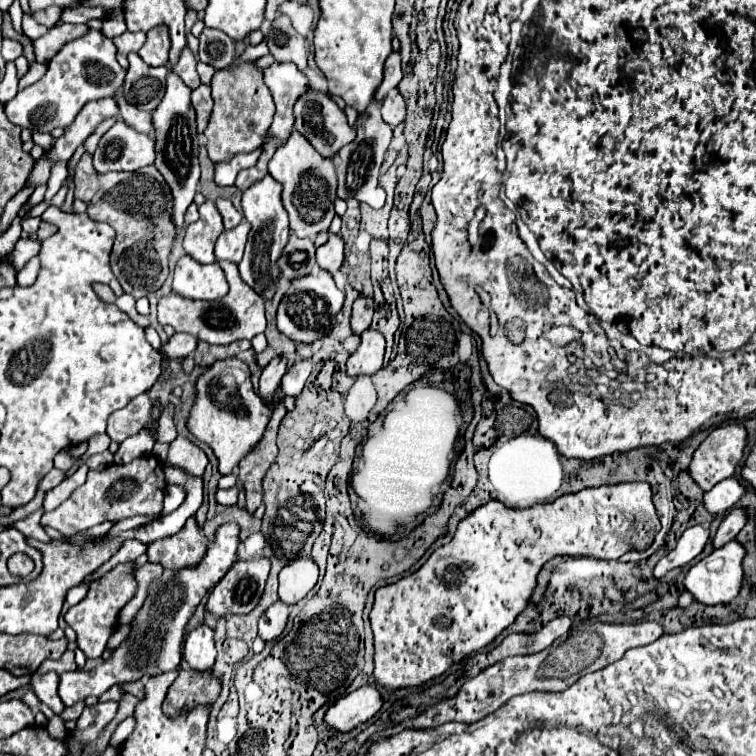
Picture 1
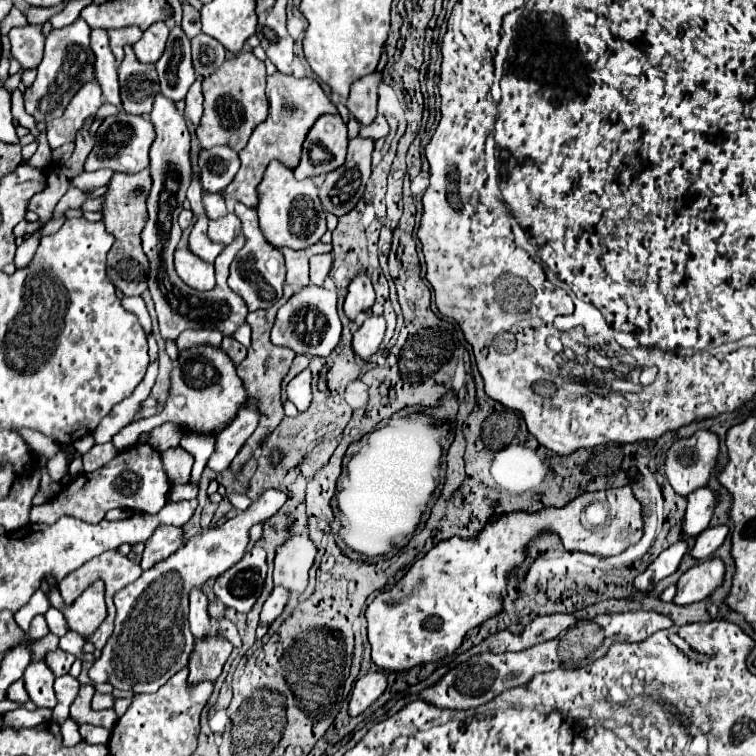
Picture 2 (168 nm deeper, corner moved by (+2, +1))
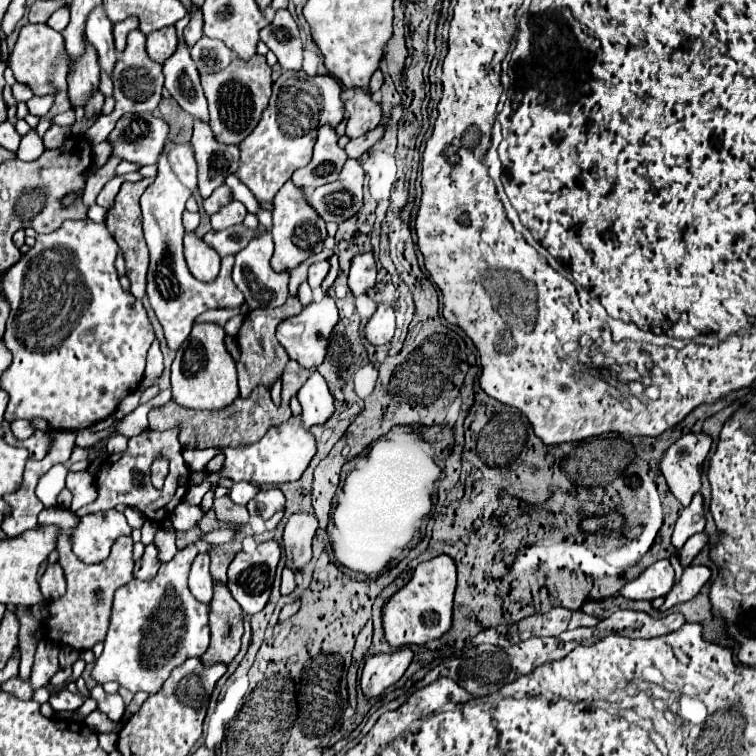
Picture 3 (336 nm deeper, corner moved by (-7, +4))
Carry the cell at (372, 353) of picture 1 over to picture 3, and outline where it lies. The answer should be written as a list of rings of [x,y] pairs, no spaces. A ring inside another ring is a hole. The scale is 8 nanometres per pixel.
[[[380,303],[376,313],[370,317],[366,325],[366,339],[372,345],[386,345],[394,337],[396,331],[396,313],[390,305]]]

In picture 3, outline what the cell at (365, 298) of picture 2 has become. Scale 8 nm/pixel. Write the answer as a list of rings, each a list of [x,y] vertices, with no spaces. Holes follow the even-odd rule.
[[[360,253],[352,257],[350,263],[350,275],[348,275],[348,287],[354,295],[360,295],[368,289],[372,289],[376,283],[376,261],[372,253]]]

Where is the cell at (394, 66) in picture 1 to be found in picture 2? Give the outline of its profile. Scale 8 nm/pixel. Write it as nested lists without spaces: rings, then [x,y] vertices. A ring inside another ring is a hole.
[[[373,72],[363,76],[351,86],[351,94],[347,98],[349,112],[361,122],[369,124],[377,116],[377,88],[383,82],[383,72]]]

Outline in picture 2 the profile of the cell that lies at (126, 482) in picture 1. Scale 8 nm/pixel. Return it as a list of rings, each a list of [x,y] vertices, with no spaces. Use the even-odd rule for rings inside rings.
[[[135,444],[129,450],[119,452],[105,468],[79,474],[57,496],[41,506],[31,508],[31,522],[55,524],[61,516],[75,516],[87,524],[101,522],[111,508],[129,508],[145,514],[157,514],[167,504],[167,490],[171,484],[161,466],[161,454],[149,444]]]

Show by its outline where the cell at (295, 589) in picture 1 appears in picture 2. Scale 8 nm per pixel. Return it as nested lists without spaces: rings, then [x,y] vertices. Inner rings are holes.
[[[291,536],[275,556],[275,584],[289,592],[303,594],[315,556],[317,548],[307,536]]]

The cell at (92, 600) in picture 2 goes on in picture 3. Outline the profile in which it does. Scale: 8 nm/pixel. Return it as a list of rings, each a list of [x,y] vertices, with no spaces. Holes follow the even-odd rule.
[[[48,565],[42,579],[40,579],[40,589],[44,599],[56,599],[58,595],[62,595],[66,591],[66,581],[62,575],[62,567],[56,565]]]

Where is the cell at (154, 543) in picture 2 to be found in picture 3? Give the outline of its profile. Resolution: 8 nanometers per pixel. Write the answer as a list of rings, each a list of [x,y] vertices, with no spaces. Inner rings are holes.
[[[150,543],[150,545],[146,545],[146,551],[144,551],[142,559],[136,561],[136,571],[134,571],[132,575],[134,575],[134,579],[150,581],[150,579],[154,579],[158,567],[160,567],[160,561],[158,561],[158,549]]]

